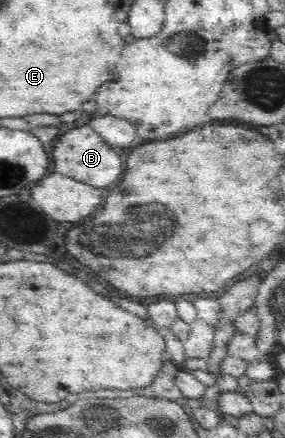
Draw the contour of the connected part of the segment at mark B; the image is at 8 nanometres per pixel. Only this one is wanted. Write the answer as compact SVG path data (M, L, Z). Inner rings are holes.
M90 125L79 126L75 130L69 130L67 134L59 134L57 138L59 140L55 141L53 148L55 171L95 188L107 188L115 180L119 180L123 172L119 154Z

